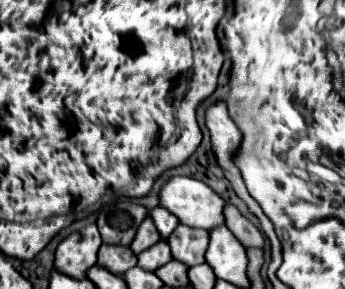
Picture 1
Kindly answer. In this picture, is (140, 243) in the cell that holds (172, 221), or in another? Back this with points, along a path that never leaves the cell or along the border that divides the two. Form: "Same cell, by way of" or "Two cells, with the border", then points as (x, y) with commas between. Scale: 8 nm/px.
Two cells, with the border (149, 215), (154, 220), (155, 226), (157, 227), (157, 230), (159, 230), (160, 235), (165, 240)

